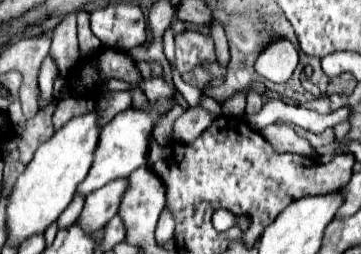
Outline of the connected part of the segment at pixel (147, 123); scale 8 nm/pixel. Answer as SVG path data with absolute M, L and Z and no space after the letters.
M162 101L158 105L150 105L148 109L126 109L122 113L118 113L110 123L106 123L100 131L100 139L98 139L98 147L94 151L94 163L90 167L88 177L78 185L78 193L82 197L94 193L96 189L104 187L106 183L114 181L114 179L122 179L128 177L134 169L138 169L140 165L146 163L146 155L148 155L148 137L154 129L154 125L158 123L160 115L170 107L170 103Z

